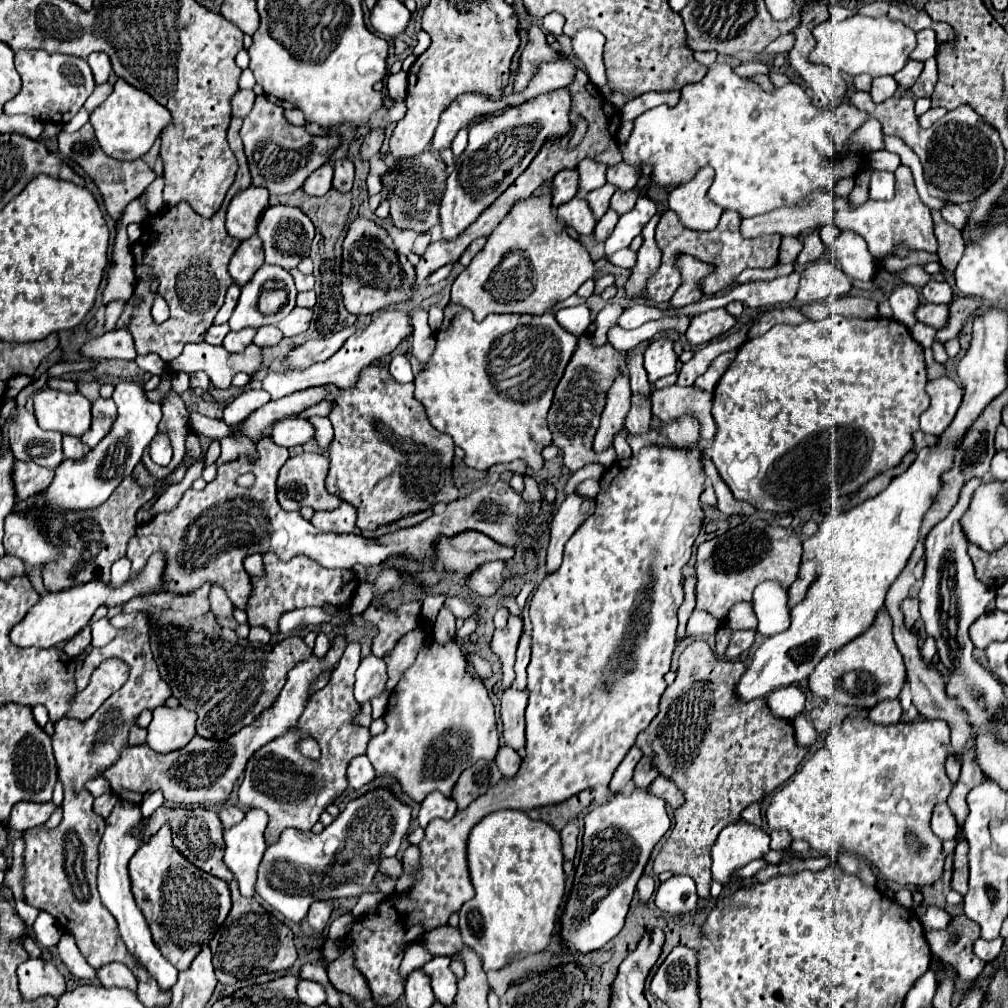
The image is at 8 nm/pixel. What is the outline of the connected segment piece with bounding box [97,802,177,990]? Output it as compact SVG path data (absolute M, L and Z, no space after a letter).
M117 802L117 806L113 808L111 816L107 818L107 828L105 834L101 838L99 844L99 874L97 874L97 890L101 894L101 902L103 906L113 914L113 918L119 924L119 932L123 942L127 944L129 952L137 956L137 960L155 976L155 980L159 982L159 986L163 990L169 990L175 982L177 982L177 968L167 962L161 952L155 948L155 944L151 942L151 932L149 926L139 910L139 906L135 904L133 892L131 892L131 880L129 880L129 858L137 852L139 842L135 838L131 838L129 830L141 820L141 808L137 804L131 802Z

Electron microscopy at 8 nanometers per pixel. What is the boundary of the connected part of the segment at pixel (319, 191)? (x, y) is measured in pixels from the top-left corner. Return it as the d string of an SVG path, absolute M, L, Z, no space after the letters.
M325 164L319 170L315 170L309 180L303 182L303 190L311 196L323 196L329 192L331 188L331 180L333 180L333 166Z

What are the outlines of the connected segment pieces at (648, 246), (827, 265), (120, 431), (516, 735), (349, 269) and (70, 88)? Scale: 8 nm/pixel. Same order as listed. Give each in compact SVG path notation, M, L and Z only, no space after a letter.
M657 212L649 222L647 226L643 228L643 246L639 248L637 252L637 266L631 270L631 278L627 282L627 296L641 296L641 292L645 290L645 284L647 284L647 278L659 268L659 260L661 260L661 250L657 248L655 240L653 240L653 232L655 232L655 226L661 218L661 212Z
M817 260L811 262L799 278L799 290L795 300L799 302L823 302L827 298L841 298L851 290L851 278L841 272L839 264Z
M119 382L115 386L113 400L117 404L117 418L111 426L111 432L107 432L107 436L81 460L63 460L57 466L55 480L39 496L41 506L51 508L53 512L97 508L111 496L111 492L121 484L121 480L129 476L133 468L141 462L147 444L157 434L161 406L157 402L151 402L143 386L137 386L135 382Z
M509 686L501 694L501 720L503 720L503 740L513 750L525 746L525 708L527 690L517 690Z
M355 218L343 240L341 258L341 294L351 314L373 314L391 304L407 300L413 292L415 268L397 250L391 236L367 218Z
M23 50L15 54L15 68L21 76L23 86L21 92L3 106L3 112L9 116L27 114L39 122L67 124L95 88L91 68L83 58L67 54L47 54L43 50Z

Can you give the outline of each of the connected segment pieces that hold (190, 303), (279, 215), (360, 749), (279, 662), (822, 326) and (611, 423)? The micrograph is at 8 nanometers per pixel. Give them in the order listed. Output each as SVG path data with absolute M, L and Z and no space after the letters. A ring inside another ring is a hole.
M233 118L231 126L229 126L229 146L237 156L239 170L235 176L235 184L231 184L231 188L227 190L227 196L225 196L221 208L211 218L203 218L203 216L195 214L189 204L165 206L163 210L159 210L159 214L151 216L143 224L143 234L131 248L133 258L135 258L133 272L137 278L133 294L139 298L139 304L135 304L135 306L131 302L125 304L115 330L127 328L133 336L135 350L141 356L153 352L161 360L171 362L173 358L177 358L181 354L181 350L187 342L203 340L207 328L213 324L215 314L223 306L225 292L227 292L229 284L233 282L227 266L229 266L233 252L239 246L239 242L233 240L225 230L225 212L227 212L231 198L239 190L251 186L249 168L247 168L243 144L239 138L241 122L243 122L241 118ZM151 274L159 276L159 294L167 300L167 304L171 308L171 318L163 324L155 324L151 318L151 304L153 304L153 294L149 290Z
M269 206L259 220L257 226L257 234L263 240L263 250L265 250L265 262L267 264L277 264L285 270L295 268L303 258L309 256L311 250L311 240L315 236L315 228L313 222L299 210L293 206Z
M351 642L345 648L337 668L333 670L329 684L309 698L307 708L299 716L293 732L285 732L279 738L271 740L269 744L259 748L247 762L243 780L239 784L239 804L245 808L261 808L267 812L267 844L277 842L279 834L285 828L311 830L321 812L325 812L325 808L347 790L347 764L355 756L367 754L371 734L367 728L355 728L353 724L353 716L359 710L359 704L353 698L353 676L357 666L359 644ZM309 736L315 738L321 748L321 756L317 760L305 758L297 748L299 742Z
M209 584L189 594L157 592L133 598L123 612L147 612L151 616L151 650L159 674L171 684L181 706L197 712L197 736L227 740L239 728L253 724L275 704L287 672L307 660L313 650L301 636L289 636L277 644L259 644L239 638L231 628L221 628L209 610Z
M831 314L823 320L807 320L803 324L775 324L763 336L757 336L739 348L737 358L731 362L723 378L715 388L715 402L713 402L713 418L717 422L717 436L711 444L709 456L723 478L723 482L733 492L735 500L749 502L757 510L767 510L775 514L791 514L805 504L817 504L829 496L847 496L857 492L863 484L871 478L879 476L881 472L893 468L903 460L903 456L913 448L913 432L919 430L919 416L929 404L929 396L925 394L925 360L923 348L915 344L909 330L893 320L893 318L873 318L873 320L857 320L857 318L843 318L839 314Z
M619 372L619 376L615 376L615 384L607 390L607 402L603 408L601 424L593 440L595 452L603 452L605 448L611 446L613 436L623 428L625 414L629 412L629 408L631 408L629 378L625 372Z

